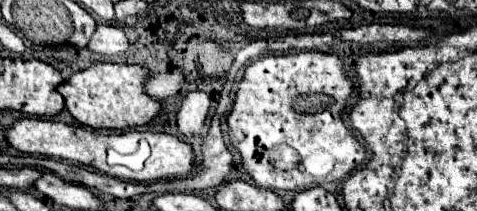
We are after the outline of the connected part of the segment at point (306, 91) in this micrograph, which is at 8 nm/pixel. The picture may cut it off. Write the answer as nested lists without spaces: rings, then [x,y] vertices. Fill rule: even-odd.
[[[317,50],[292,51],[250,62],[238,84],[234,106],[226,122],[230,122],[230,142],[256,186],[270,190],[302,190],[344,180],[360,166],[364,162],[364,148],[342,120],[342,110],[350,94],[352,80],[342,60],[334,54],[322,54]],[[282,142],[296,148],[300,154],[298,172],[270,166],[270,150]]]

